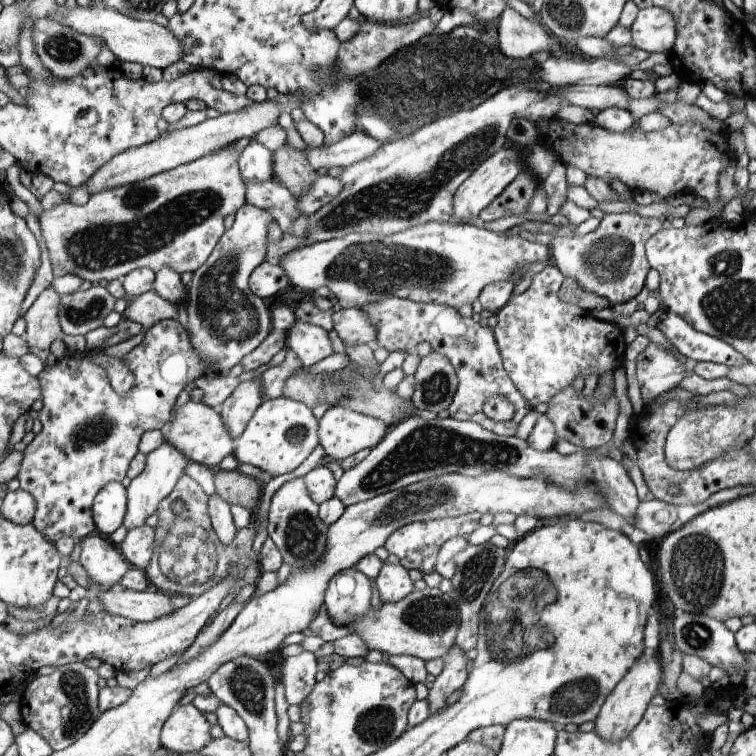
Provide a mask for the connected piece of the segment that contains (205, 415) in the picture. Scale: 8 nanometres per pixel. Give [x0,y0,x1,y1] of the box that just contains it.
[168,400,235,468]

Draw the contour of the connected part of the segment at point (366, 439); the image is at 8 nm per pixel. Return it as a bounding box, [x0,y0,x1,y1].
[320,405,390,462]

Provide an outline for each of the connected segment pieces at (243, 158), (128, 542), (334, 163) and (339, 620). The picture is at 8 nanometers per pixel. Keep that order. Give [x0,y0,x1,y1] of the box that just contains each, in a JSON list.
[[239,139,273,181],[119,525,155,572],[306,130,382,171],[325,568,371,625]]

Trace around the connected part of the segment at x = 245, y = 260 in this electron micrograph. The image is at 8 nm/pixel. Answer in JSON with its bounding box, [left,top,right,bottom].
[186,205,276,378]

